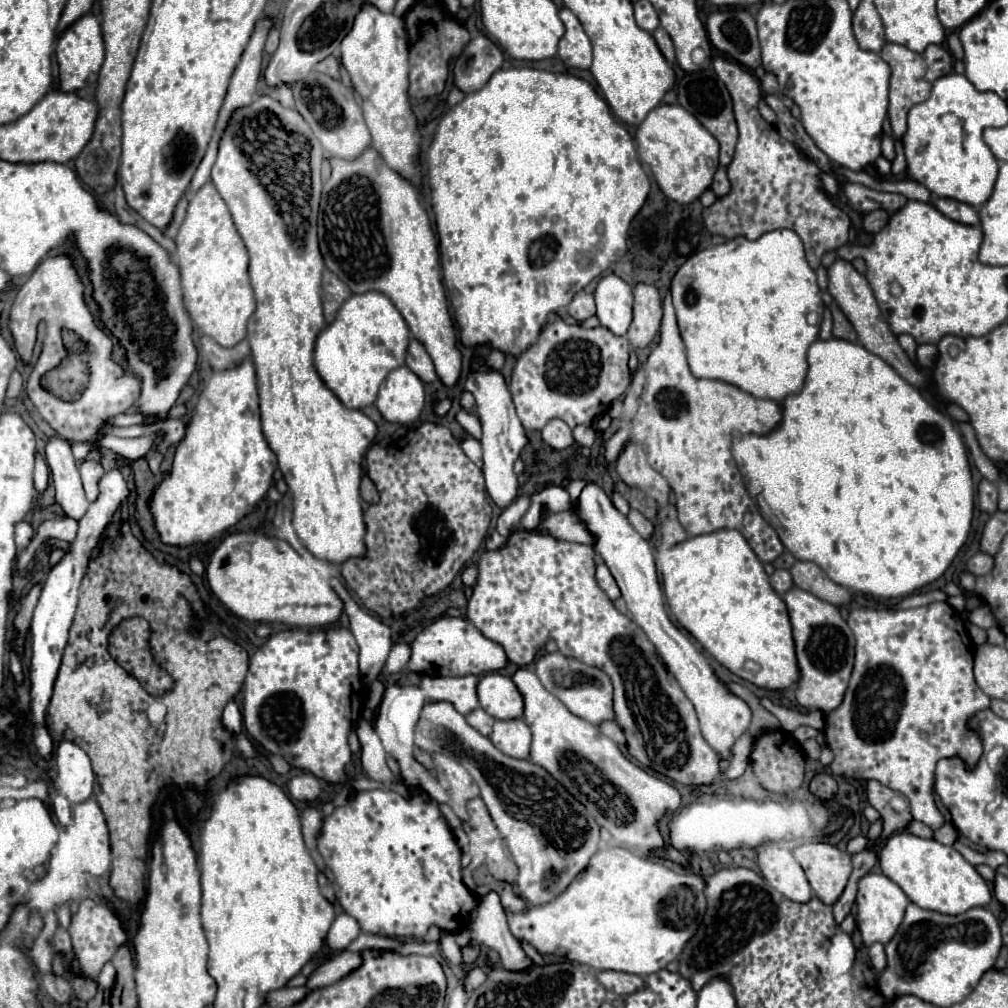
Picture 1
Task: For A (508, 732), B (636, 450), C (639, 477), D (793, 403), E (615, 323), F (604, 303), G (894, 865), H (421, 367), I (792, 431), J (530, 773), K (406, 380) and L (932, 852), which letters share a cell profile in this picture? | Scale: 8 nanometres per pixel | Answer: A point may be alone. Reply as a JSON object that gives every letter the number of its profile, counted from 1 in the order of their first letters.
{"A":1,"B":2,"C":2,"D":3,"E":4,"F":4,"G":5,"H":6,"I":3,"J":7,"K":8,"L":5}

